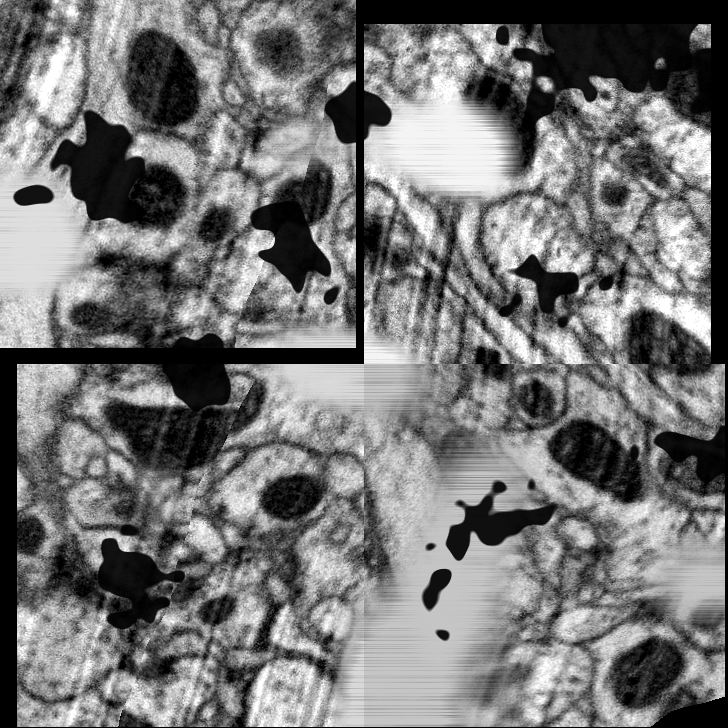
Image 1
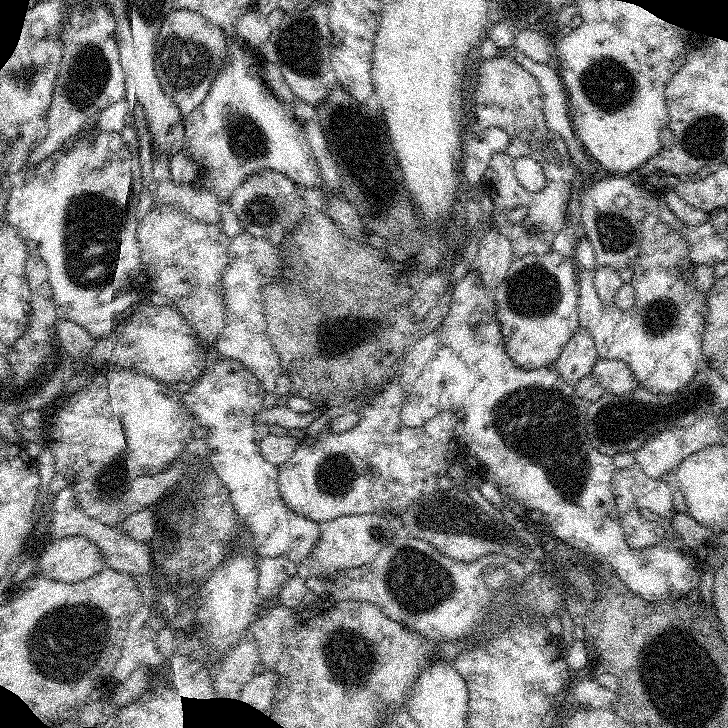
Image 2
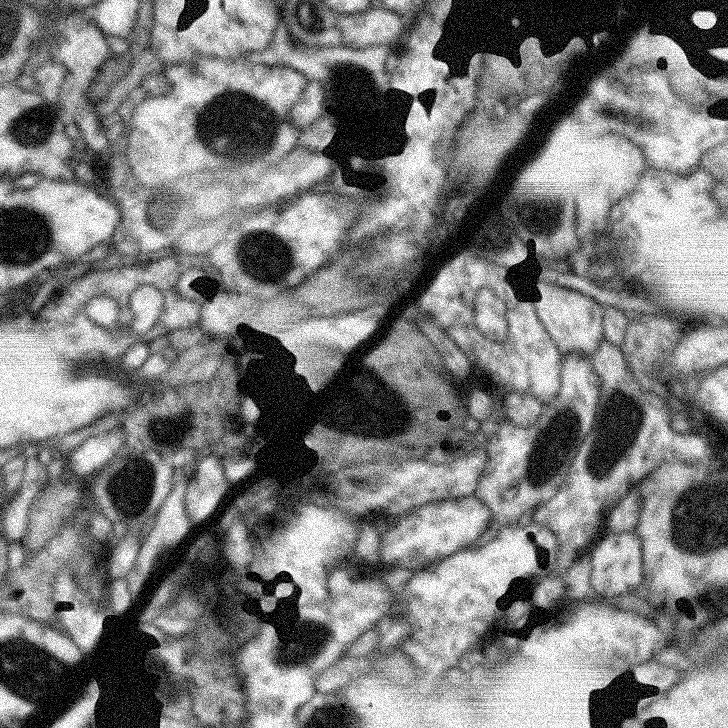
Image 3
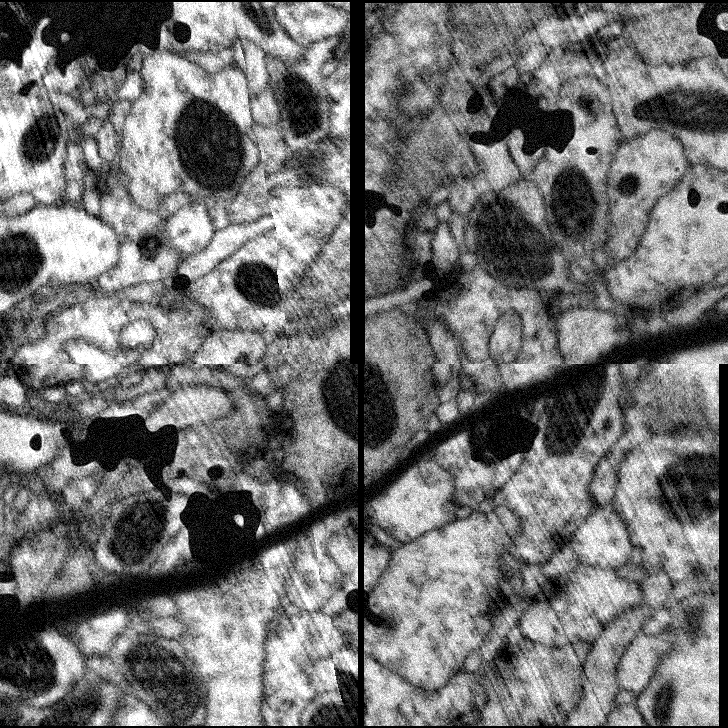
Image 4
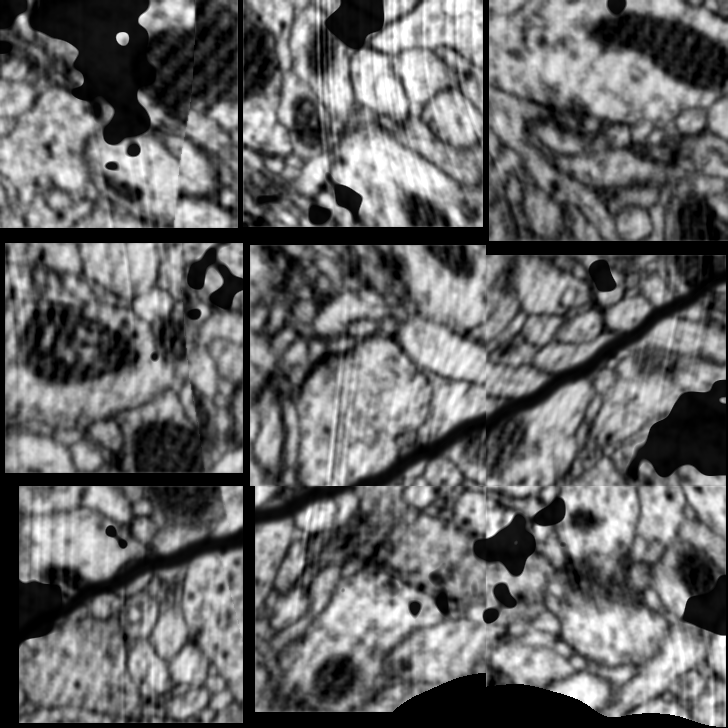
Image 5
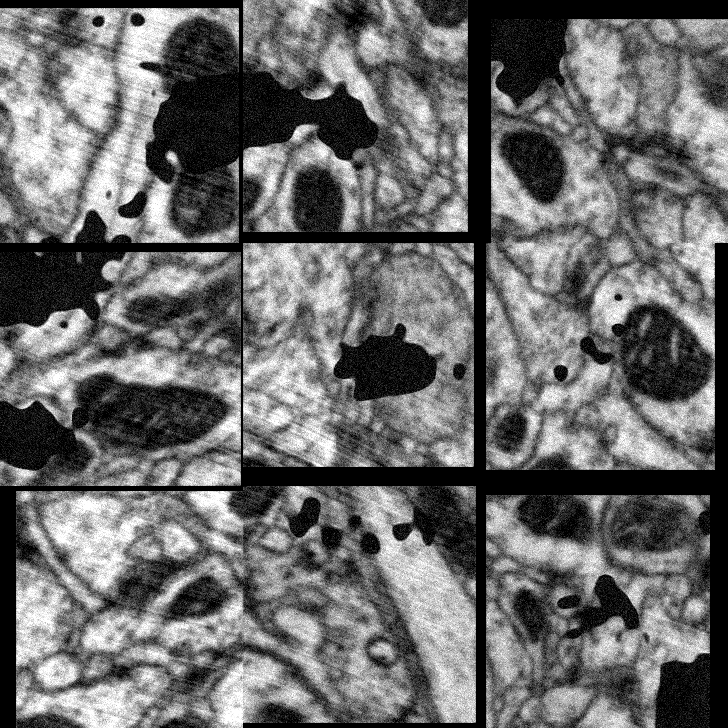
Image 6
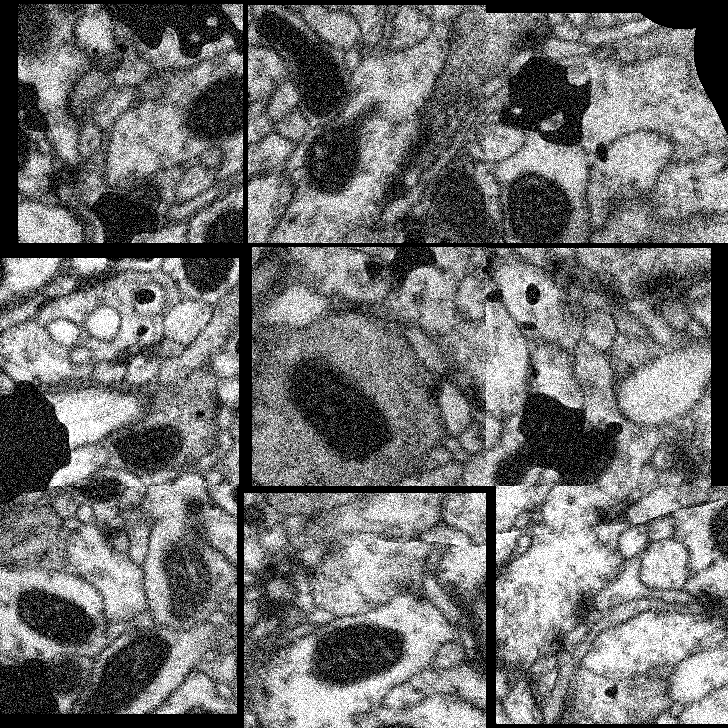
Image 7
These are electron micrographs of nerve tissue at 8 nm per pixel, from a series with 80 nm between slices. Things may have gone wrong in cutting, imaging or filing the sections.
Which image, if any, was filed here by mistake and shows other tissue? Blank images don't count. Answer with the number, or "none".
5

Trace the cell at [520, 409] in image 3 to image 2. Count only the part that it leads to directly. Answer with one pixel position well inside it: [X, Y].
[276, 449]

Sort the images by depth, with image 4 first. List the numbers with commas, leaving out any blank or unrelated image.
4, 3, 7, 2, 6, 1

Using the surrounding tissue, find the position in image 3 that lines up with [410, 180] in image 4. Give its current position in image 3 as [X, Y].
[431, 188]

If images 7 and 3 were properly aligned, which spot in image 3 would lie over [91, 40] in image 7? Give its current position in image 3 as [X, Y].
[114, 29]

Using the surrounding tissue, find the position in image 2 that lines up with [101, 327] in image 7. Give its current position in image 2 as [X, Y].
[521, 170]

